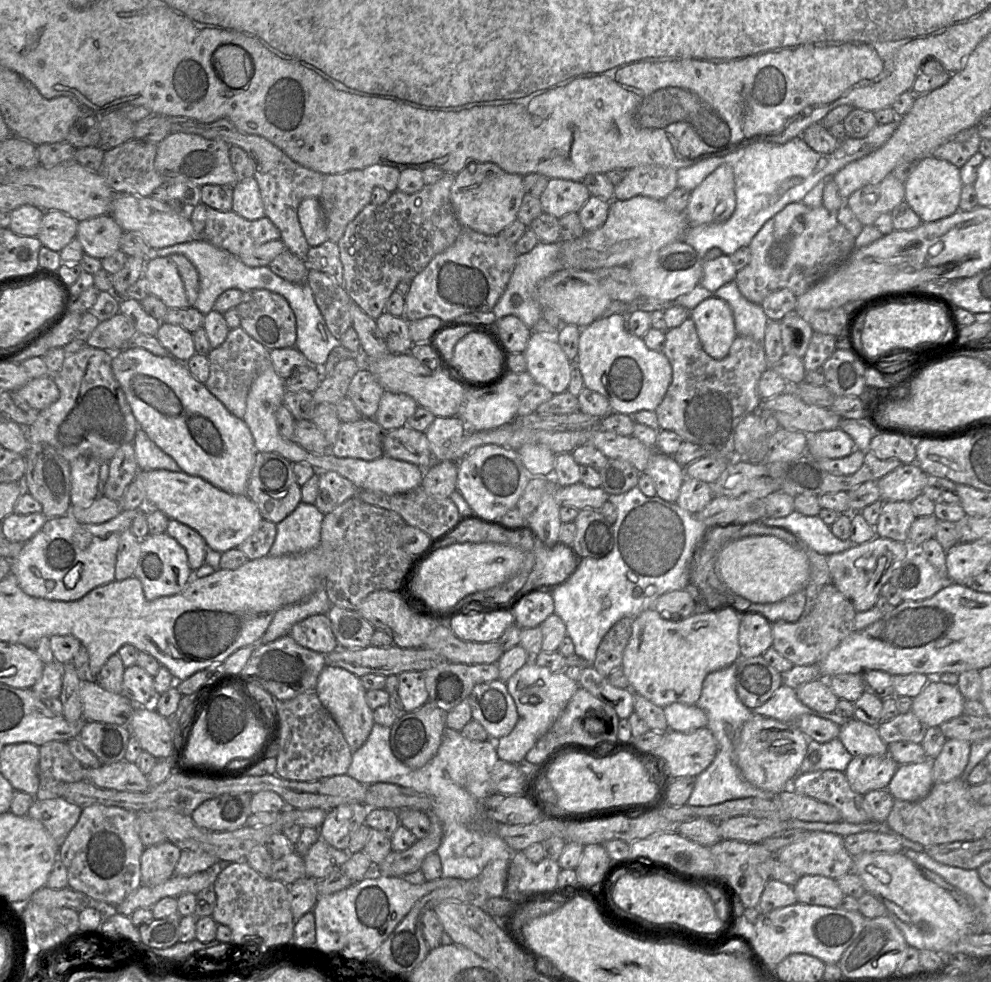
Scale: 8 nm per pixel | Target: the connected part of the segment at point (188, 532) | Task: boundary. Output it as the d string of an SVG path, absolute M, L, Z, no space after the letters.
M169 519L166 533L185 549L188 565L192 571L204 564L208 546L197 531L177 520Z

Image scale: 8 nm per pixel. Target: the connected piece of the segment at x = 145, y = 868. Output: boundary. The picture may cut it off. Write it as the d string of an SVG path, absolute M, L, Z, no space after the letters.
M169 840L145 847L140 858L141 884L156 886L171 878L181 851Z

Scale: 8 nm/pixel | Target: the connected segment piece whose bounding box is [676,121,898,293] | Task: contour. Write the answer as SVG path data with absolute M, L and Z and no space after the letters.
M896 121L888 124L878 123L877 126L862 138L846 137L844 140L840 140L839 147L834 152L828 154L814 151L806 144L802 137L796 137L784 144L762 141L752 142L723 157L705 159L692 166L677 169L677 187L684 188L689 192L695 189L710 173L721 165L729 165L733 169L734 174L736 206L731 217L719 223L689 225L682 239L682 241L696 250L701 259L702 277L699 285L714 293L726 283L734 281L737 270L732 262L732 255L739 248L749 246L753 237L767 220L781 211L786 205L793 202L802 202L804 196L818 182L826 181L847 164L882 147L894 133L897 124Z

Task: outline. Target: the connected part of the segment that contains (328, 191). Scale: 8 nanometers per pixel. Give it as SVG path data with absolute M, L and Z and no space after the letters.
M374 164L364 169L349 170L338 174L325 175L322 192L318 198L326 219L328 240L338 243L347 225L368 205L375 187L382 187L389 193L398 191L400 170L391 166Z

